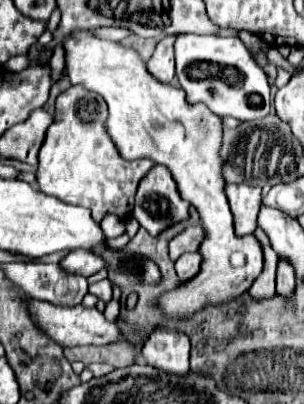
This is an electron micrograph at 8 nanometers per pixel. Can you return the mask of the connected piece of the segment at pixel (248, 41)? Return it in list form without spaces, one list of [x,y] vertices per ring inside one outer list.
[[[239,31],[238,37],[243,41],[250,52],[255,56],[258,64],[263,68],[268,64],[268,60],[260,49],[260,38],[247,31]]]

